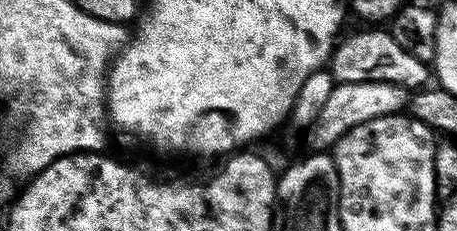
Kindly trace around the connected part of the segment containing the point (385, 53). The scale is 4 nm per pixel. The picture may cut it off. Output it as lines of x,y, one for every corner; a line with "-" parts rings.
391,30
362,31
344,40
333,48
330,70
338,83
378,81
393,83
407,89
420,89
430,79
430,67
427,62
407,52
392,36

